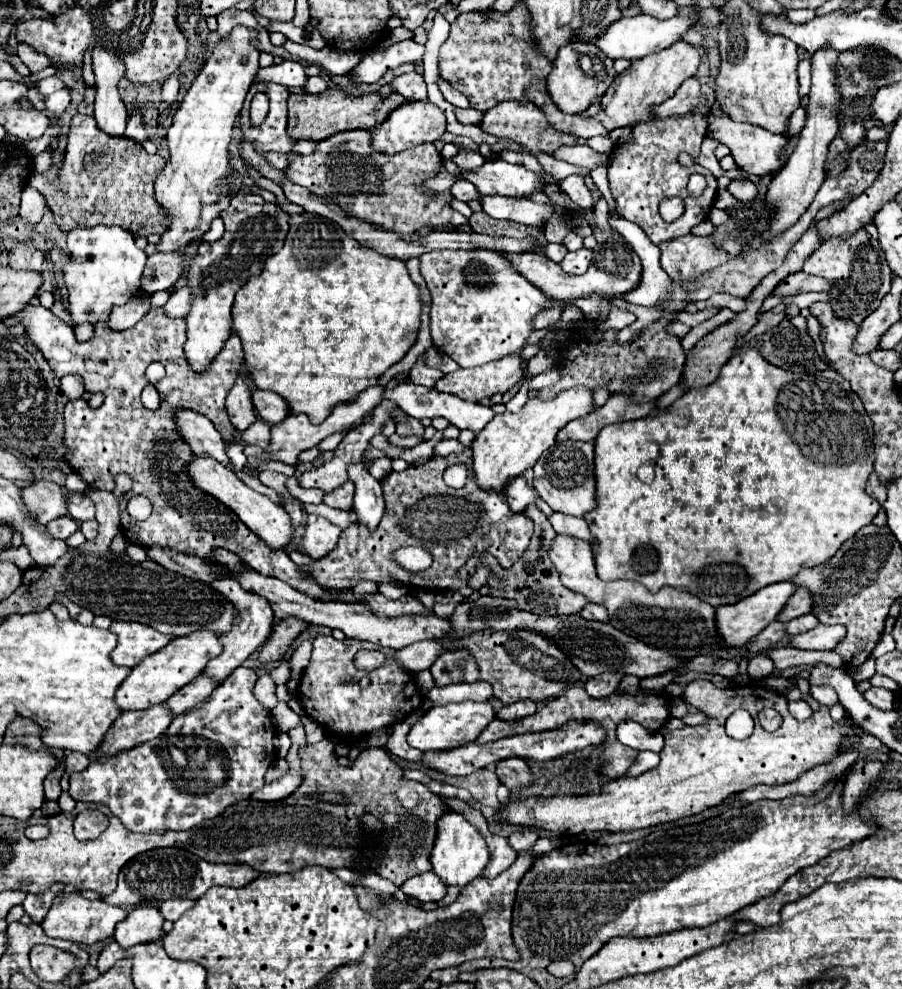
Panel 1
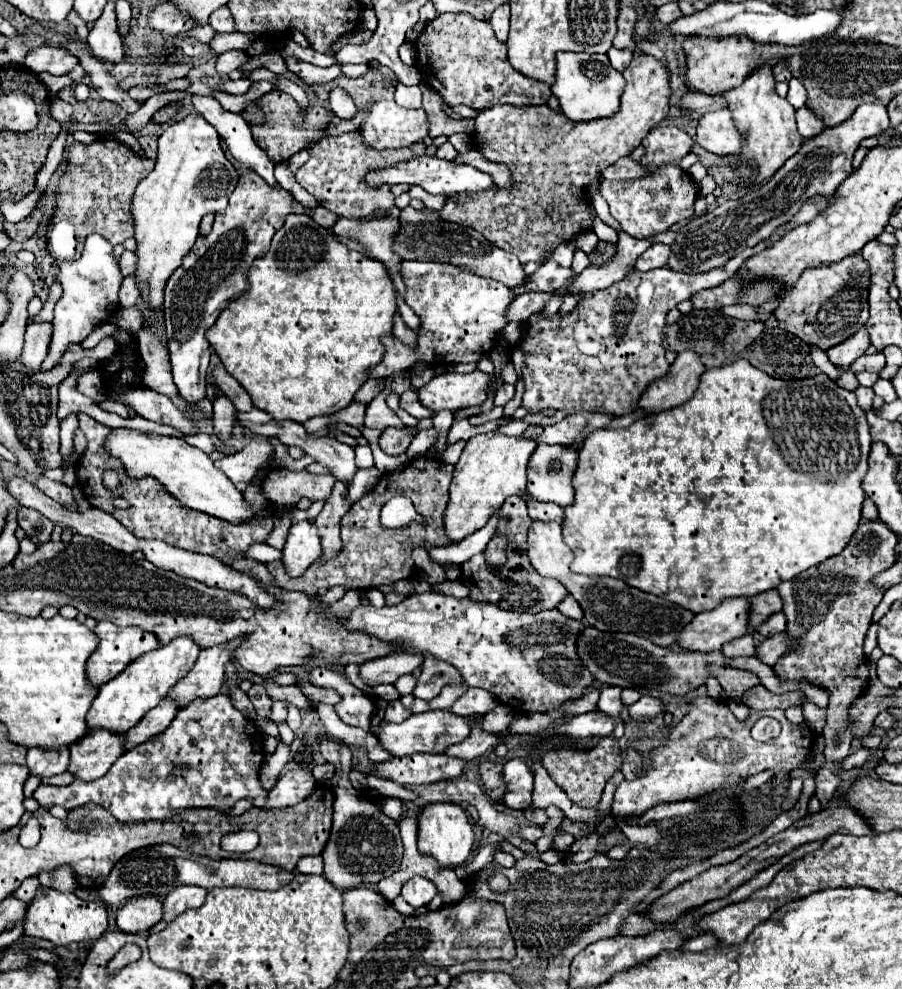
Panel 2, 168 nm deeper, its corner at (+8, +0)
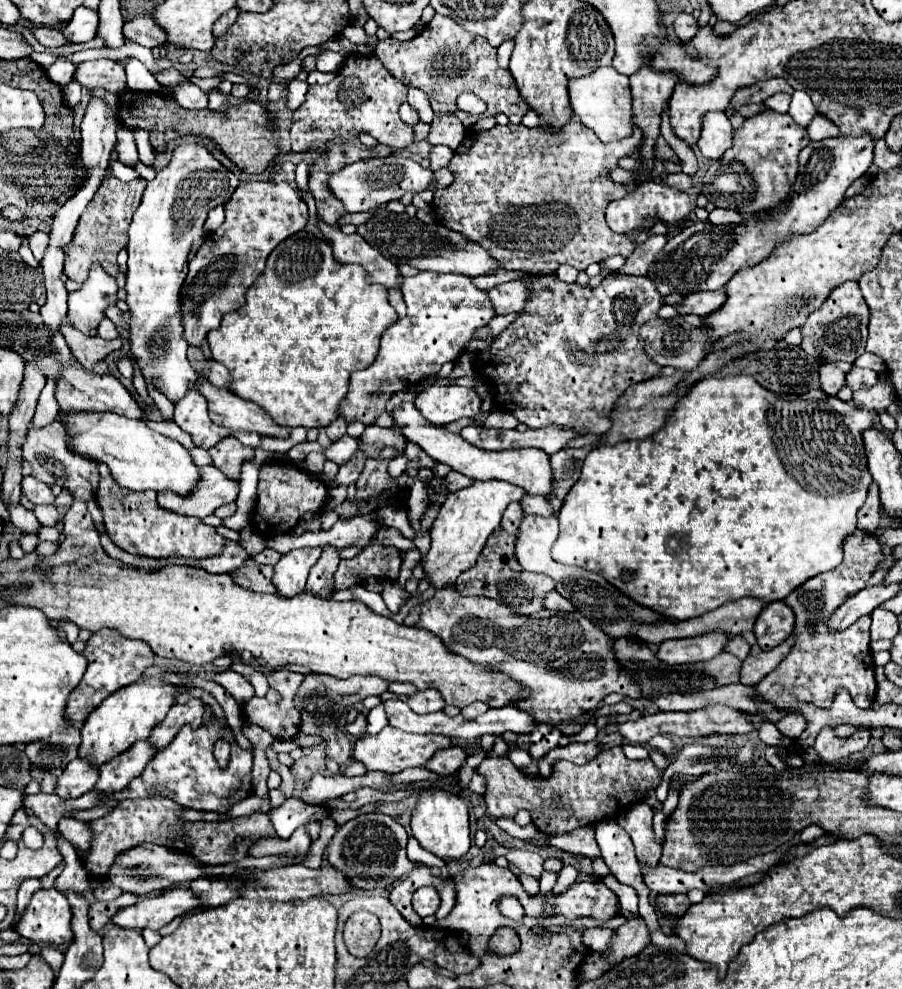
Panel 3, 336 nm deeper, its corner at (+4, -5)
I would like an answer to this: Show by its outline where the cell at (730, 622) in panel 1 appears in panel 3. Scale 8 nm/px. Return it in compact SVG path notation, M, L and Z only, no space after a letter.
M706 633L690 639L670 639L660 643L656 657L668 665L708 661L718 653L722 653L726 641L728 641L728 635L724 633Z

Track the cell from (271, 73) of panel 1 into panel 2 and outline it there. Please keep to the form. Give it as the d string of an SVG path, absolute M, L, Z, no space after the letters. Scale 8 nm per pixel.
M244 76L244 78L234 80L234 82L232 80L230 82L220 82L218 86L220 86L220 90L224 90L228 94L246 94L248 88L252 86L252 80L248 76Z

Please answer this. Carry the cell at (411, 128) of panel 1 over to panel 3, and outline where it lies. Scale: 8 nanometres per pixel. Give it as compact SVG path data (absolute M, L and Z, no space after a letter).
M348 55L338 75L320 87L310 87L306 101L292 115L290 141L296 153L320 151L332 141L350 141L360 133L372 135L392 149L406 149L414 143L412 127L398 117L398 107L406 101L408 87L396 81L374 55Z

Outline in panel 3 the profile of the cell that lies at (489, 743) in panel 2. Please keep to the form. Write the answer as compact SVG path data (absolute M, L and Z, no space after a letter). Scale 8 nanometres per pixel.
M448 747L436 751L436 755L432 755L432 759L428 759L428 763L422 767L438 775L456 775L464 761L466 761L466 749Z

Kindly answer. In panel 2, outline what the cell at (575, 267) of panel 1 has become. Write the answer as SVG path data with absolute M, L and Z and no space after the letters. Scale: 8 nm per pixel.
M550 258L534 274L530 274L530 278L528 278L526 284L514 288L514 292L516 294L530 292L530 290L534 290L534 292L554 292L560 286L564 286L572 276L574 276L572 268L564 268L564 266L560 266L558 262L554 262Z

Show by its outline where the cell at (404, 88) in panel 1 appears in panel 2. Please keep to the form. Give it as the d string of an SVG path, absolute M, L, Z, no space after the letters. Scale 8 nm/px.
M398 82L396 84L396 102L404 108L420 108L422 92L418 86L404 86L402 82Z

